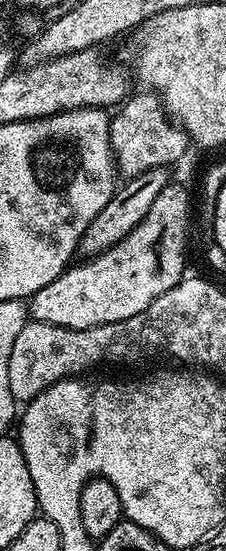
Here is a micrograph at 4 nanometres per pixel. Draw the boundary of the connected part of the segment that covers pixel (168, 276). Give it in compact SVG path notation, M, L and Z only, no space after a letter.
M169 182L162 193L158 193L154 205L150 205L150 213L142 217L142 221L118 245L106 249L106 253L94 259L77 262L63 271L46 289L38 289L30 300L30 315L37 323L49 323L66 329L90 329L107 323L126 321L138 313L142 313L166 289L174 289L180 280L185 278L184 271L184 234L188 231L188 195L176 184Z

